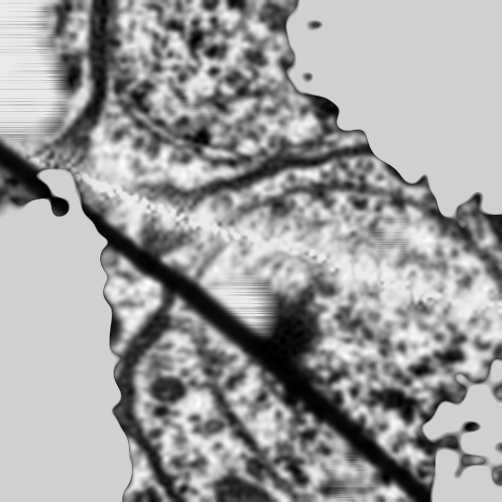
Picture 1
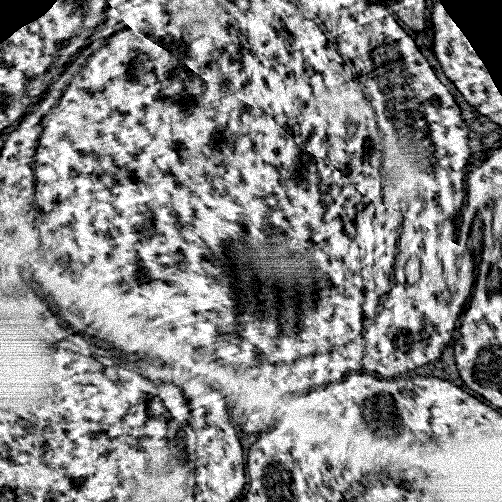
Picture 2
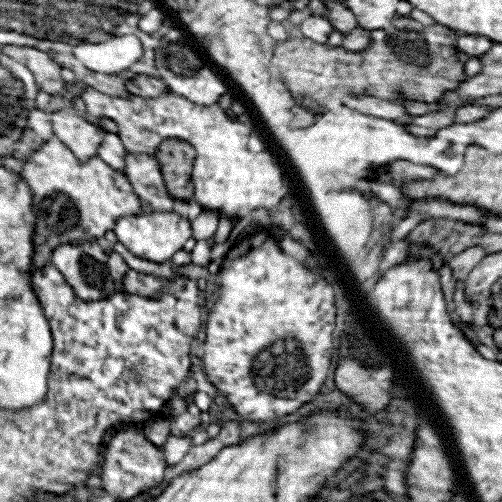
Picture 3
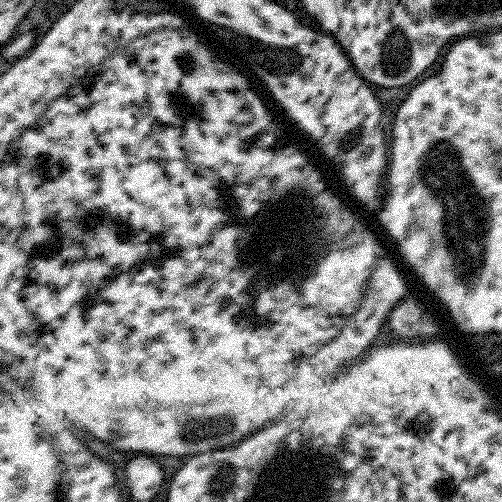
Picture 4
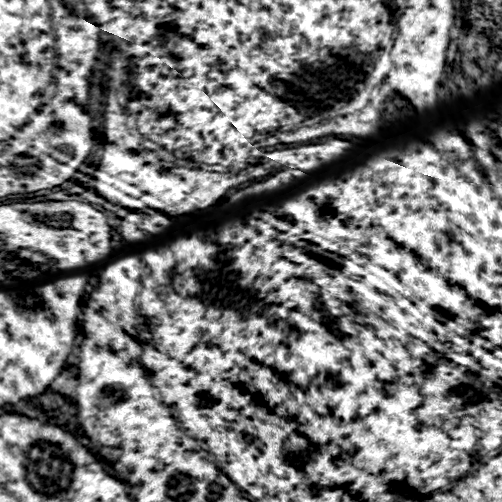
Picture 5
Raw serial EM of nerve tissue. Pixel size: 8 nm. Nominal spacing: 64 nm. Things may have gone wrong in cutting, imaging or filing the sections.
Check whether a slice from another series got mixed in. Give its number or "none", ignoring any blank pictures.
3

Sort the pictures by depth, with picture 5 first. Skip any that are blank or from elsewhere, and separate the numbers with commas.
5, 4, 1, 2

